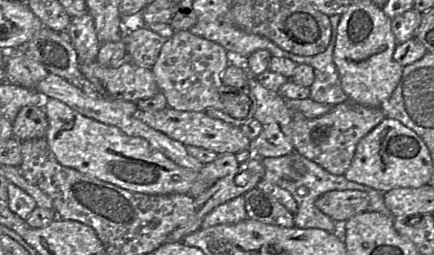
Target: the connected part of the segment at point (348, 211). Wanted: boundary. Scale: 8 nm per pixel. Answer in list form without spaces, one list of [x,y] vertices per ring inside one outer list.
[[[358,190],[329,191],[315,202],[316,207],[336,223],[344,223],[354,215],[365,212],[368,204],[368,193]]]

